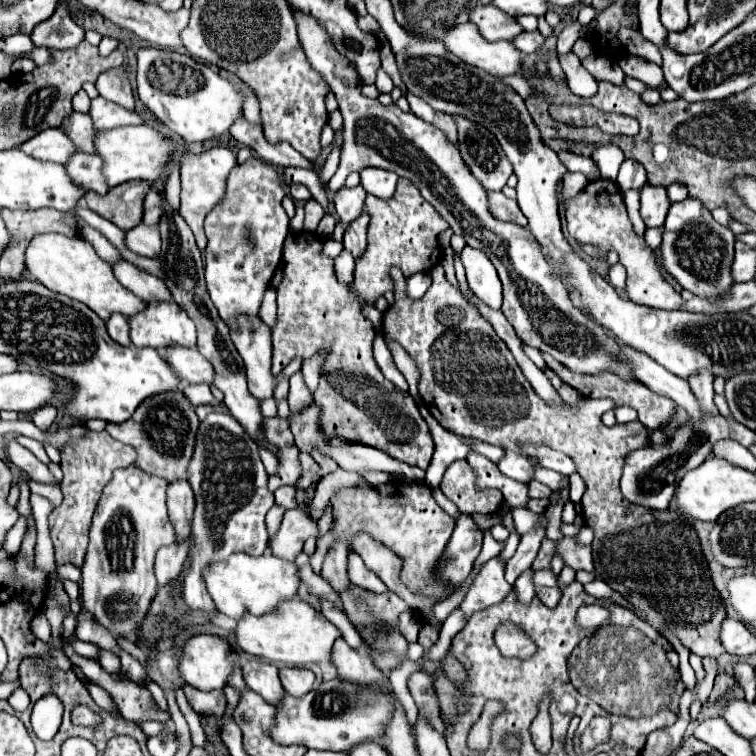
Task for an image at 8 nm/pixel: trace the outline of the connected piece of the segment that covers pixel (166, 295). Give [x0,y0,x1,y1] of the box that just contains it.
[112,260,172,302]

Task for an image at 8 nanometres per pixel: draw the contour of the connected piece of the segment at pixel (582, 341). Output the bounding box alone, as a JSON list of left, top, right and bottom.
[294,12,634,380]

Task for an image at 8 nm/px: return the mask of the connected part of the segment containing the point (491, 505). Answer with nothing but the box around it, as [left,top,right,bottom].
[444,460,502,514]

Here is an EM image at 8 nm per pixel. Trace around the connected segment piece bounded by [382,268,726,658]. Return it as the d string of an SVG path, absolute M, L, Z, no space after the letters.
M390 268L390 278L394 282L394 304L384 312L382 318L382 330L384 340L398 342L406 354L416 362L420 372L418 392L422 400L426 402L432 416L440 422L442 428L460 434L460 436L472 436L488 444L514 448L514 444L546 444L554 450L564 452L570 456L576 464L576 472L586 482L586 492L582 496L584 506L584 522L594 530L594 542L592 542L592 556L594 556L594 568L596 576L602 578L612 590L620 592L622 598L626 598L632 608L646 614L646 622L656 628L658 632L668 628L680 642L698 656L712 656L718 658L724 654L724 648L718 640L718 630L722 620L726 618L724 604L720 602L718 592L712 586L708 564L702 558L700 542L696 532L690 524L678 514L672 514L670 510L664 510L656 516L654 512L640 508L640 506L626 506L626 500L620 492L620 476L624 466L624 456L636 448L642 448L648 444L648 428L644 424L628 422L628 424L614 424L612 428L604 426L600 416L608 412L610 408L616 408L614 400L610 398L598 398L590 400L584 398L578 408L568 410L556 410L546 406L532 386L522 376L514 356L506 348L506 344L496 336L494 328L462 298L462 294L448 284L444 276L432 276L432 286L428 292L414 300L406 294L406 278L400 272L400 268Z

